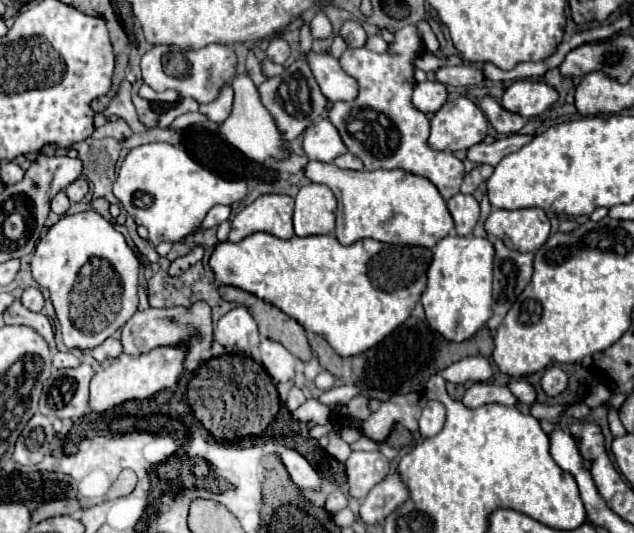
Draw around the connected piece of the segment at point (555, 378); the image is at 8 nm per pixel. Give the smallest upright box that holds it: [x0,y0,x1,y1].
[541,365,569,397]

